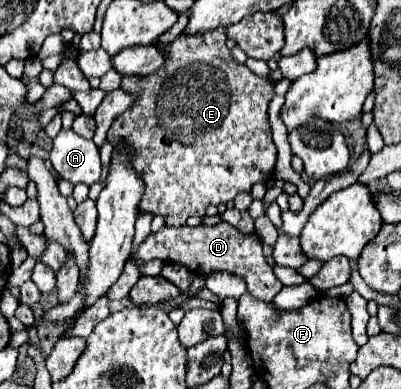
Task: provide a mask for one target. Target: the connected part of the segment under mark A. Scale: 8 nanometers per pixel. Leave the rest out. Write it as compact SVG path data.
M61 130L53 138L51 164L55 172L71 184L93 184L101 178L101 156L93 140L81 138L73 130Z

